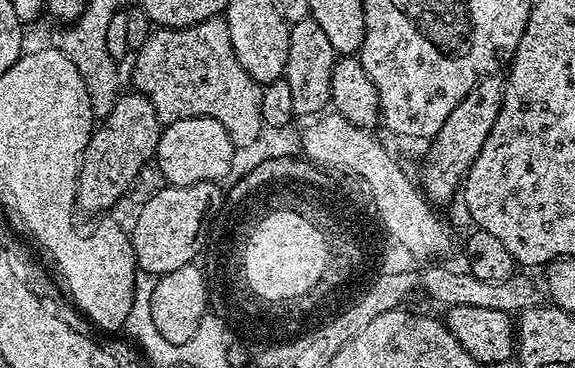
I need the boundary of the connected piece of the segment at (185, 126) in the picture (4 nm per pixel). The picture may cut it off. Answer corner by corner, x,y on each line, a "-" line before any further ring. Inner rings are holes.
187,117
163,126
154,164
162,171
168,185
197,185
203,181
217,183
231,171
232,153
234,146
230,135
218,119

